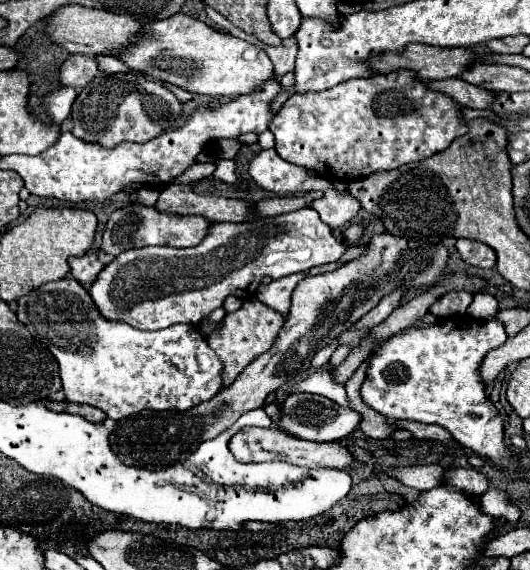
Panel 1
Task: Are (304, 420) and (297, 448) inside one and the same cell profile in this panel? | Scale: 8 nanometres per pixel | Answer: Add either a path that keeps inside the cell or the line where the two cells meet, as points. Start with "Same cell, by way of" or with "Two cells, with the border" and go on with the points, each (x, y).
Two cells, with the border (277, 427), (280, 431), (308, 441), (324, 443), (342, 442)

